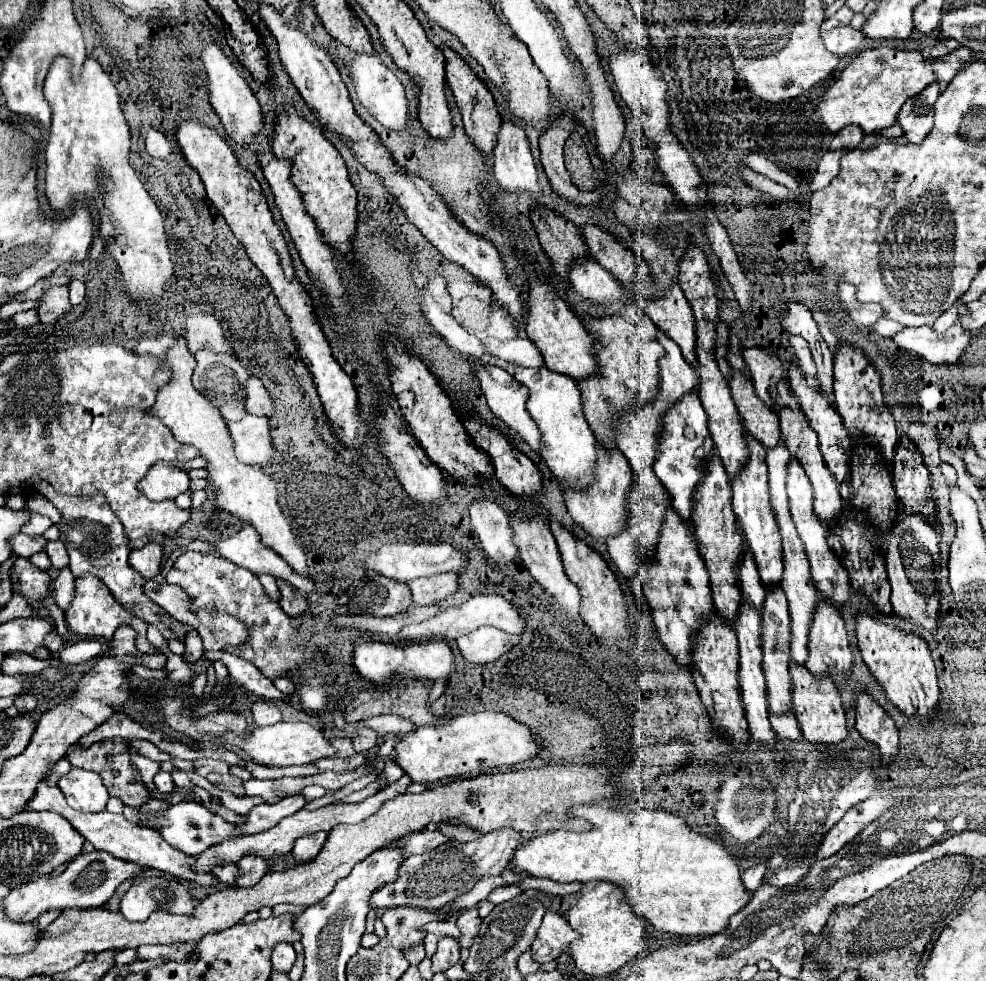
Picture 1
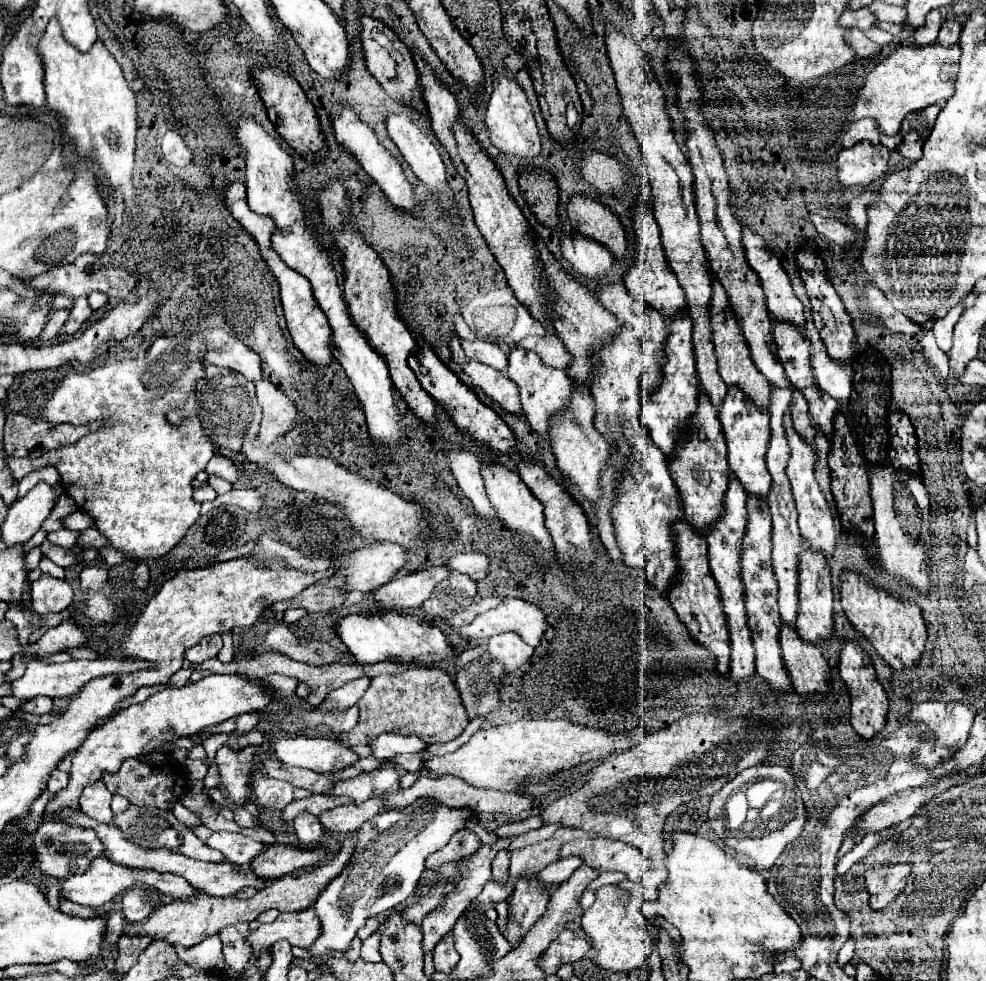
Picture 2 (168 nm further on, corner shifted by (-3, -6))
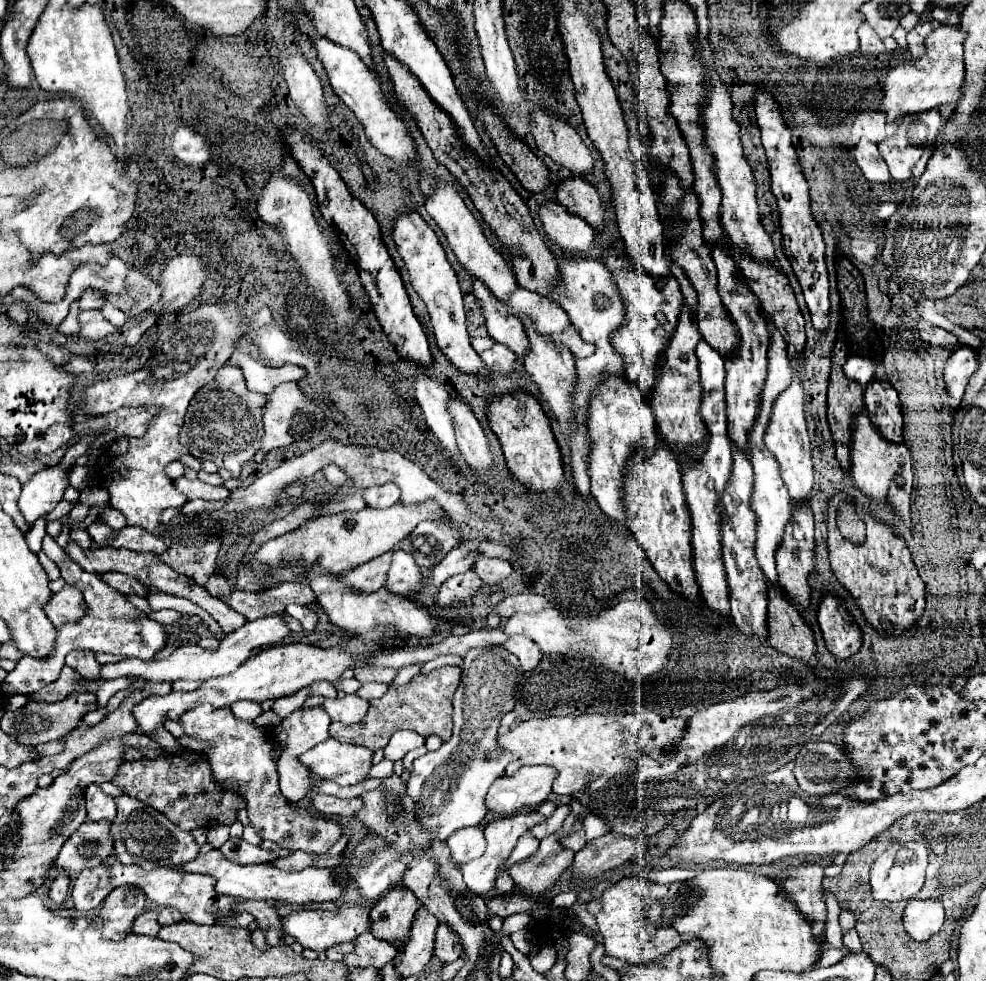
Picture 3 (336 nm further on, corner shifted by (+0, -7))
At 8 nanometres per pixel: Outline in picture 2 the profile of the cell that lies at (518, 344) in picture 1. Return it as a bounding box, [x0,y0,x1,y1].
[518,334,572,368]

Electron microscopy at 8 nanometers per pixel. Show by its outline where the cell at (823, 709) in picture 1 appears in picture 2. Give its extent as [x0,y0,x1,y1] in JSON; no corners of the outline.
[780,626,830,696]

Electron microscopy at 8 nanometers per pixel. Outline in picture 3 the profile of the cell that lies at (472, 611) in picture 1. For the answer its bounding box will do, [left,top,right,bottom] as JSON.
[503,599,671,679]

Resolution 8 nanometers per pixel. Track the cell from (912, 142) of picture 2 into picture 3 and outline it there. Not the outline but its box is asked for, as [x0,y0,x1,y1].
[879,137,925,181]

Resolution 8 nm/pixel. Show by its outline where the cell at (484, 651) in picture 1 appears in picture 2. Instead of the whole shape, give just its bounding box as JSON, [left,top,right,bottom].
[490,632,534,672]

